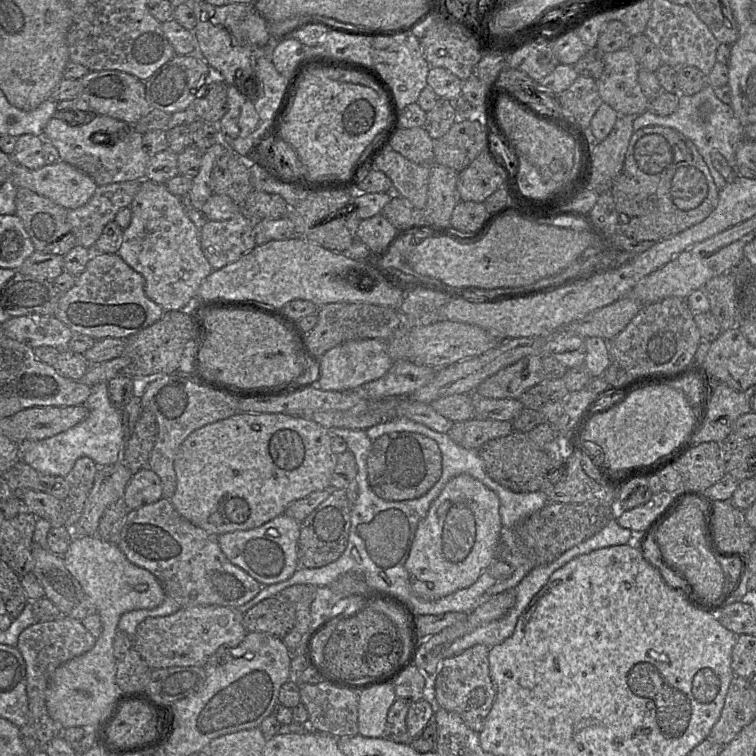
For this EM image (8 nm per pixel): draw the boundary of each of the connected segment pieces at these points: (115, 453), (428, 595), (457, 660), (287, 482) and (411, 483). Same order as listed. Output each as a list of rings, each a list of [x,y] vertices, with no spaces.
[[[107,383],[91,387],[91,394],[83,405],[89,410],[84,421],[50,438],[19,443],[20,460],[42,474],[63,478],[70,478],[73,466],[80,457],[91,458],[99,467],[121,461],[125,447],[122,411],[111,403]]]
[[[469,474],[453,477],[431,503],[427,515],[416,529],[409,556],[404,564],[409,574],[412,593],[426,601],[436,601],[477,581],[497,559],[497,549],[503,534],[498,495]]]
[[[474,645],[454,657],[444,658],[436,674],[430,679],[428,696],[433,698],[437,708],[457,713],[473,731],[480,733],[496,697],[496,688],[490,677],[489,648]]]
[[[237,413],[229,418],[208,424],[192,432],[181,444],[175,458],[176,490],[170,501],[176,511],[188,522],[211,534],[222,535],[235,531],[258,528],[284,514],[293,502],[303,499],[316,491],[331,490],[331,478],[337,464],[337,455],[331,449],[332,435],[329,430],[308,417],[285,414]]]
[[[398,431],[372,442],[367,458],[368,482],[373,492],[386,501],[403,501],[426,494],[442,474],[442,453],[437,442],[425,435]]]

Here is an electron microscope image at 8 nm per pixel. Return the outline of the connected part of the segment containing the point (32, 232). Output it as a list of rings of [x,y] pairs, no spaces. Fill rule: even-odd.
[[[23,187],[17,188],[15,205],[15,214],[21,219],[35,251],[64,256],[78,245],[73,228],[67,219],[68,210],[63,206]]]

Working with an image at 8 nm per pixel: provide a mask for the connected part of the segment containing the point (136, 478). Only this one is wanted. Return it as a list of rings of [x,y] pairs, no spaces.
[[[148,466],[133,474],[123,495],[123,501],[130,510],[155,503],[161,498],[162,481]]]

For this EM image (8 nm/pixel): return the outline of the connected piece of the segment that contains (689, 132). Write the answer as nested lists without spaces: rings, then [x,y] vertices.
[[[705,84],[699,92],[691,96],[680,95],[677,109],[667,116],[659,116],[649,109],[646,110],[634,117],[633,129],[636,131],[646,126],[663,126],[673,128],[682,133],[696,146],[708,165],[717,188],[721,190],[725,187],[727,181],[713,166],[711,152],[712,150],[719,151],[728,164],[737,170],[736,152],[739,144],[744,140],[744,126],[735,116],[732,107],[716,97],[714,88],[709,84]]]

